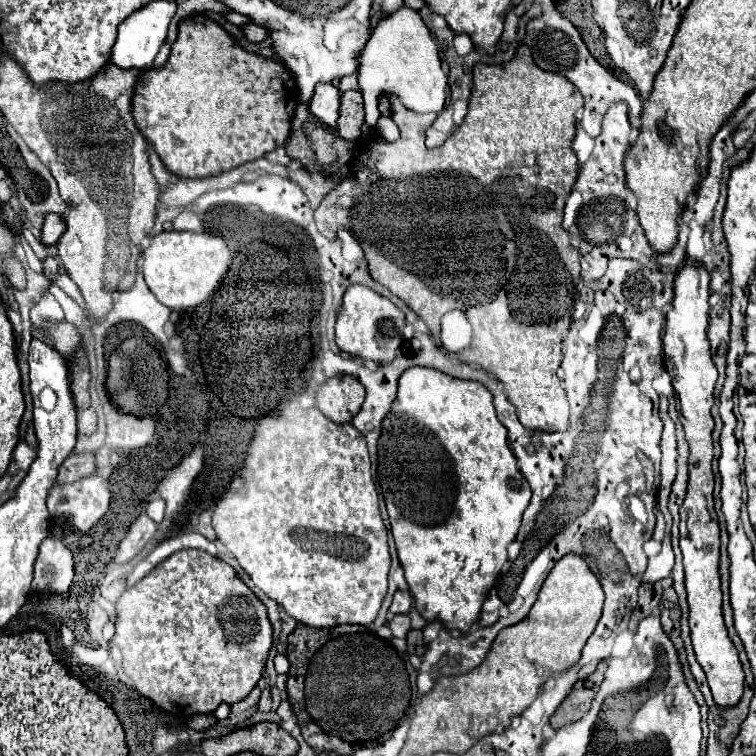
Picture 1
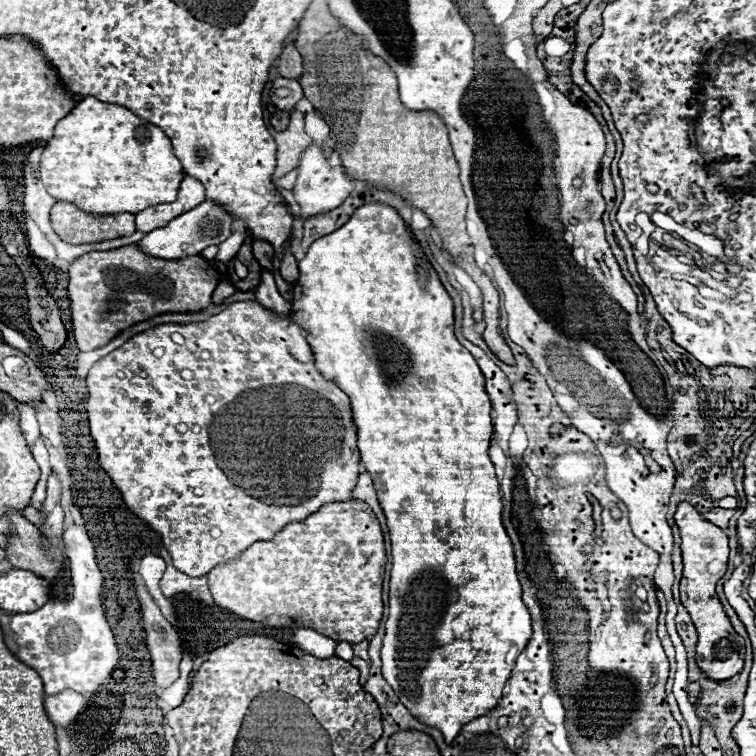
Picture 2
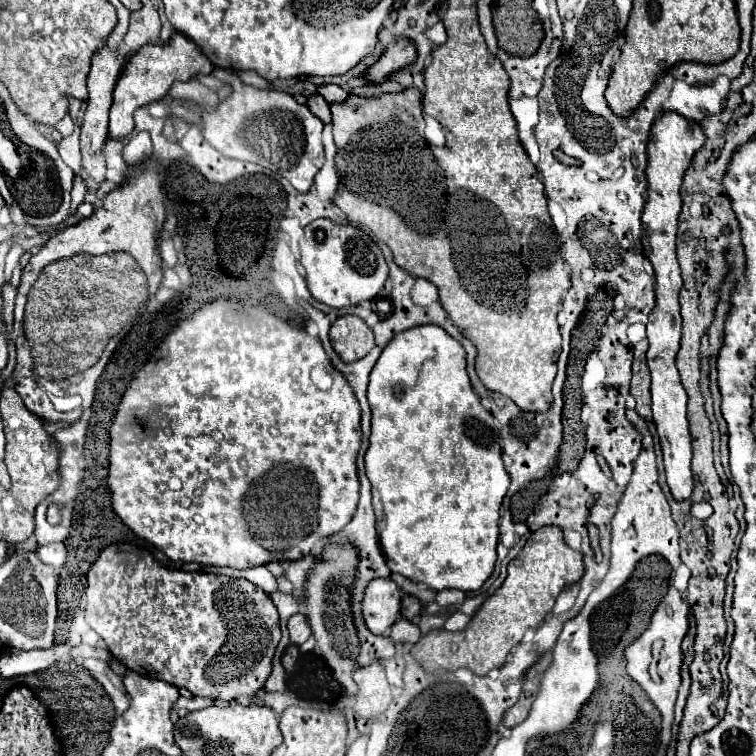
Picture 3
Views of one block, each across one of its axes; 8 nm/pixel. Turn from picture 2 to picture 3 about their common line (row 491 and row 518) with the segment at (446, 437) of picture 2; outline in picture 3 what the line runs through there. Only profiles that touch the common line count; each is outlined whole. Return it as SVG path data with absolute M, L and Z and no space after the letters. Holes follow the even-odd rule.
M414 326L382 350L368 384L372 434L366 452L366 476L372 484L376 530L388 568L432 590L478 590L494 570L498 510L510 476L502 464L500 436L492 414L480 404L466 374L466 352L440 326Z

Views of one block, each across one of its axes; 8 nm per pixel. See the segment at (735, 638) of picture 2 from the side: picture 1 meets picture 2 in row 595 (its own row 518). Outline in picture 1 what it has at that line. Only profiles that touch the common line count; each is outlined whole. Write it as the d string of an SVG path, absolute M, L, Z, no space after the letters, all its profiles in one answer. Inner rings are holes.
M686 260L674 278L674 300L672 310L666 314L664 330L664 368L672 378L676 398L680 402L680 422L686 430L686 440L690 444L688 456L688 494L680 506L680 550L684 554L686 572L686 592L690 606L690 632L696 660L706 672L708 686L716 704L734 706L744 690L744 672L738 660L738 652L728 638L722 620L722 592L720 592L720 526L714 510L714 474L712 474L712 430L714 420L710 408L714 404L714 384L716 366L710 354L710 342L706 336L708 312L710 312L710 272L704 264Z

